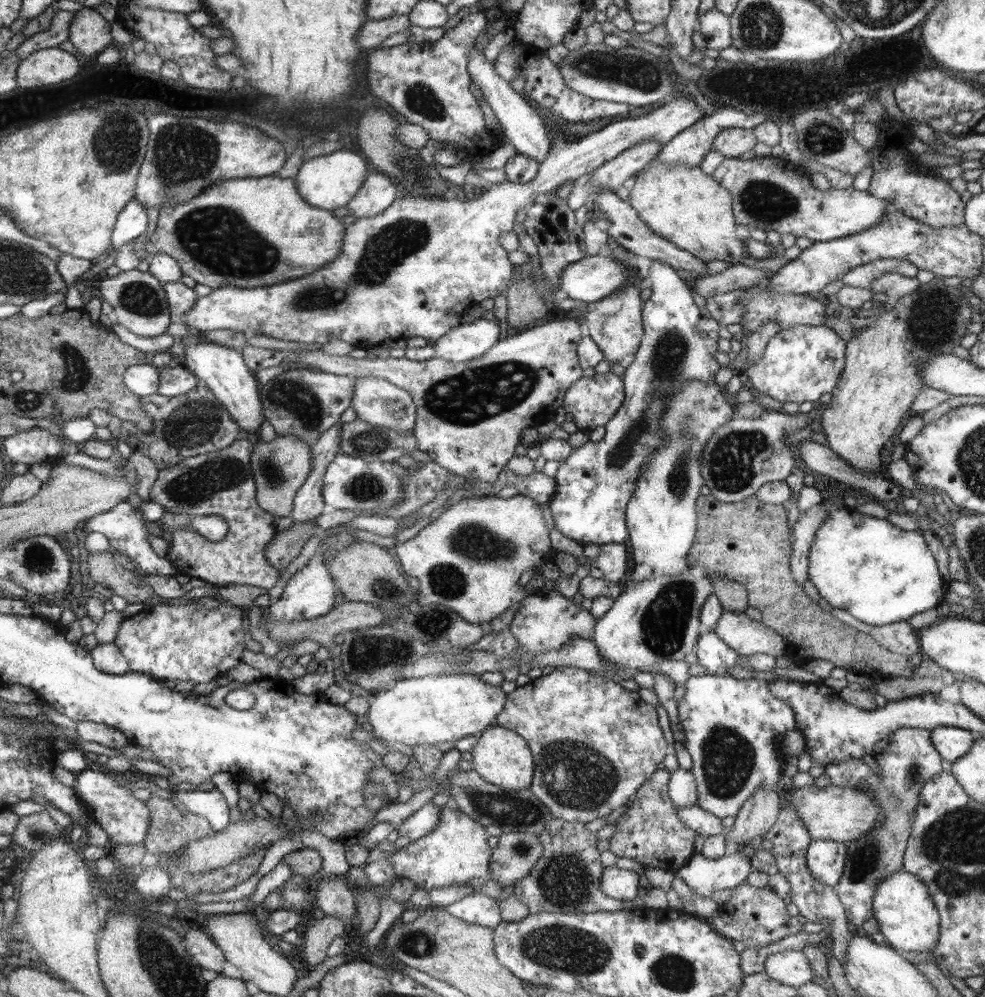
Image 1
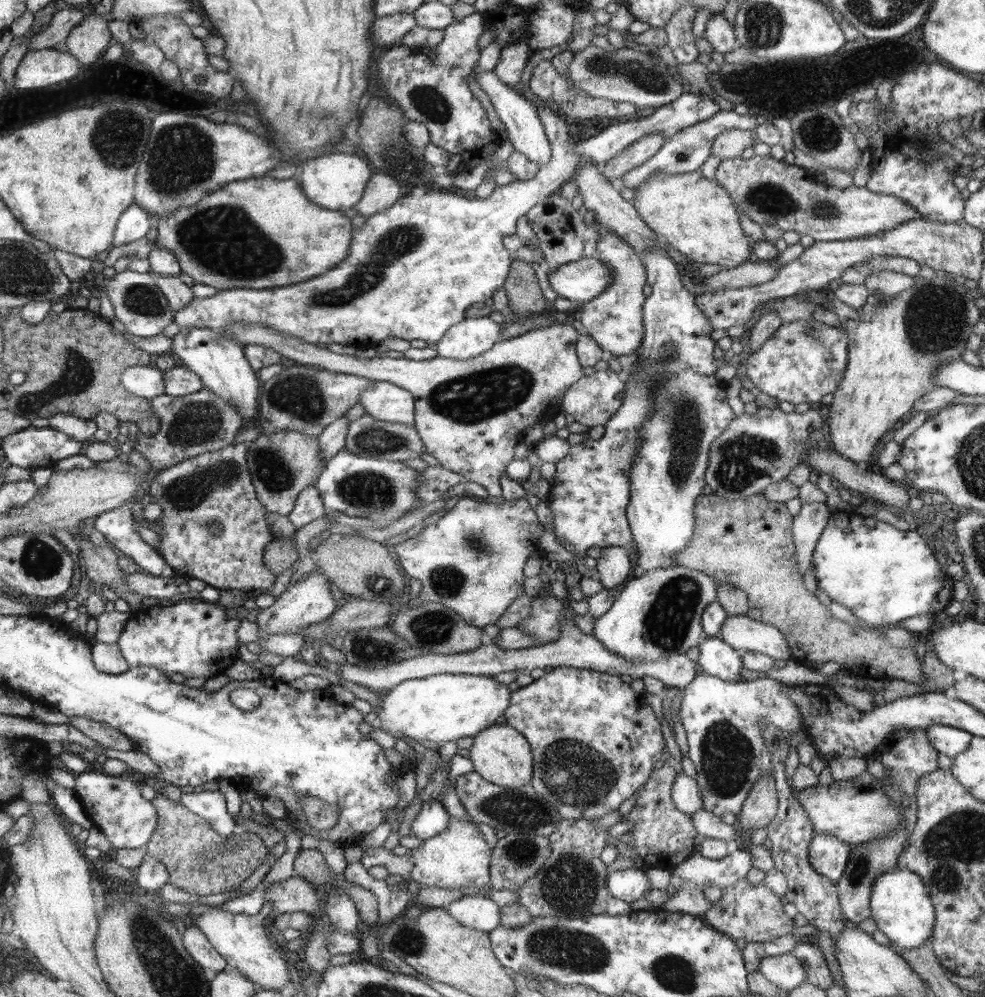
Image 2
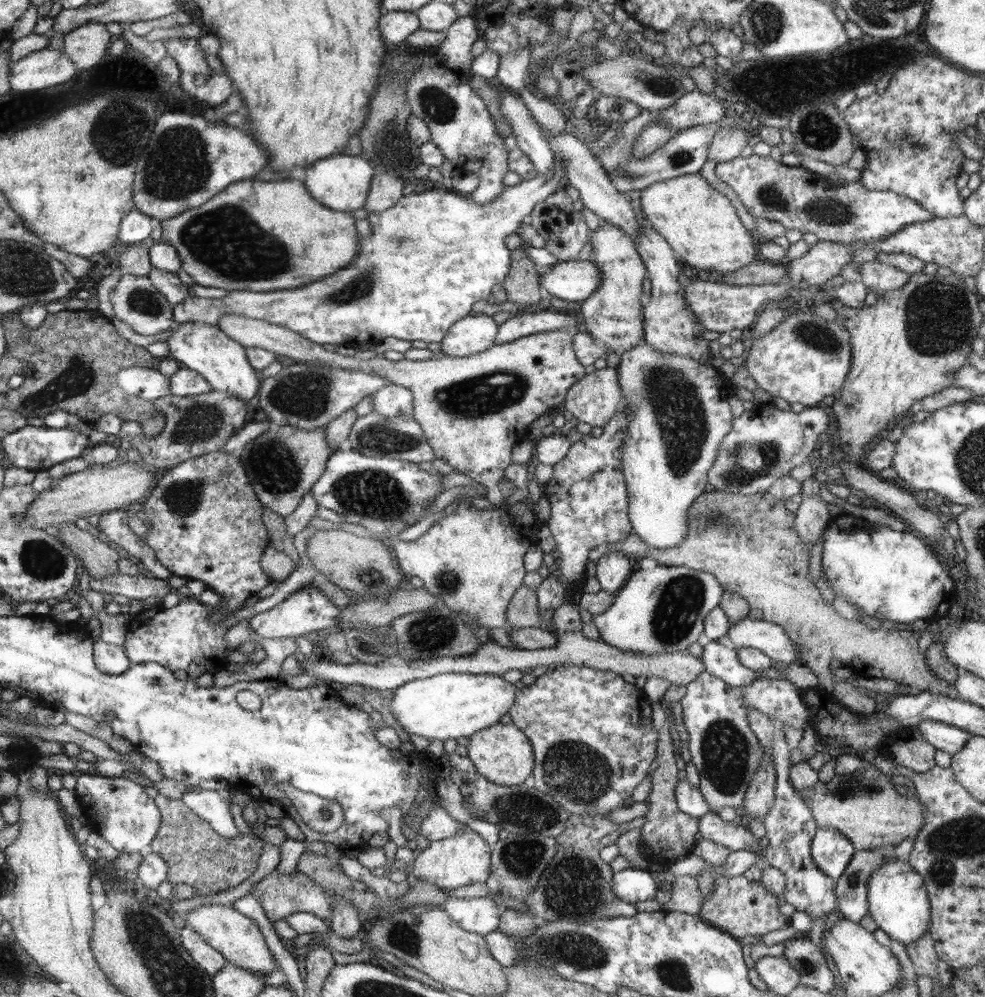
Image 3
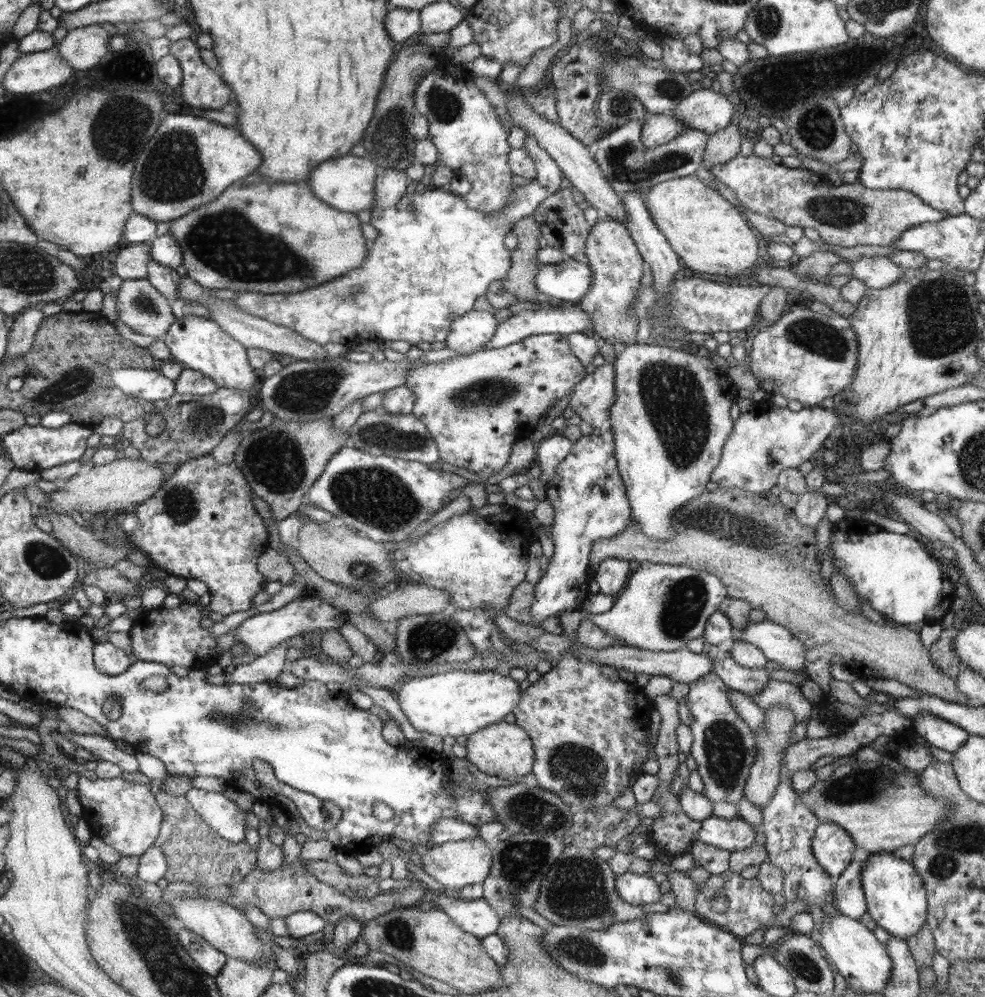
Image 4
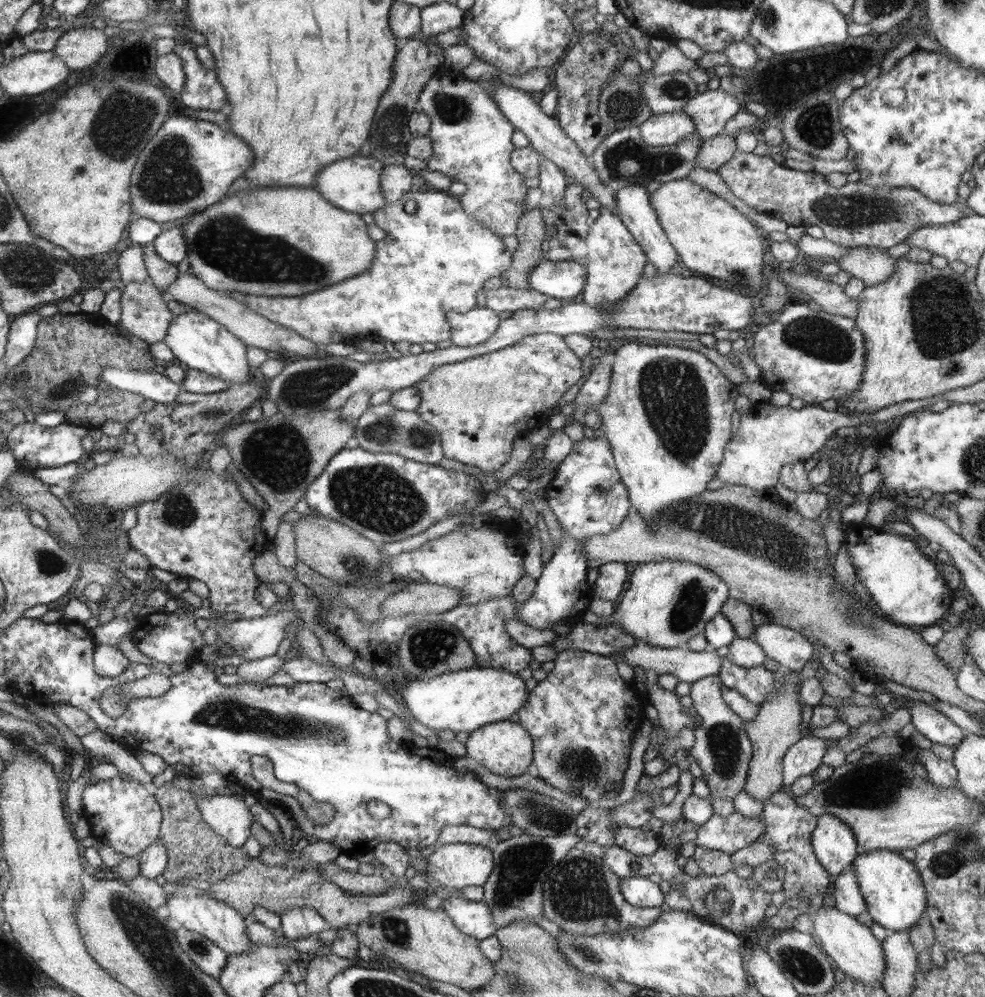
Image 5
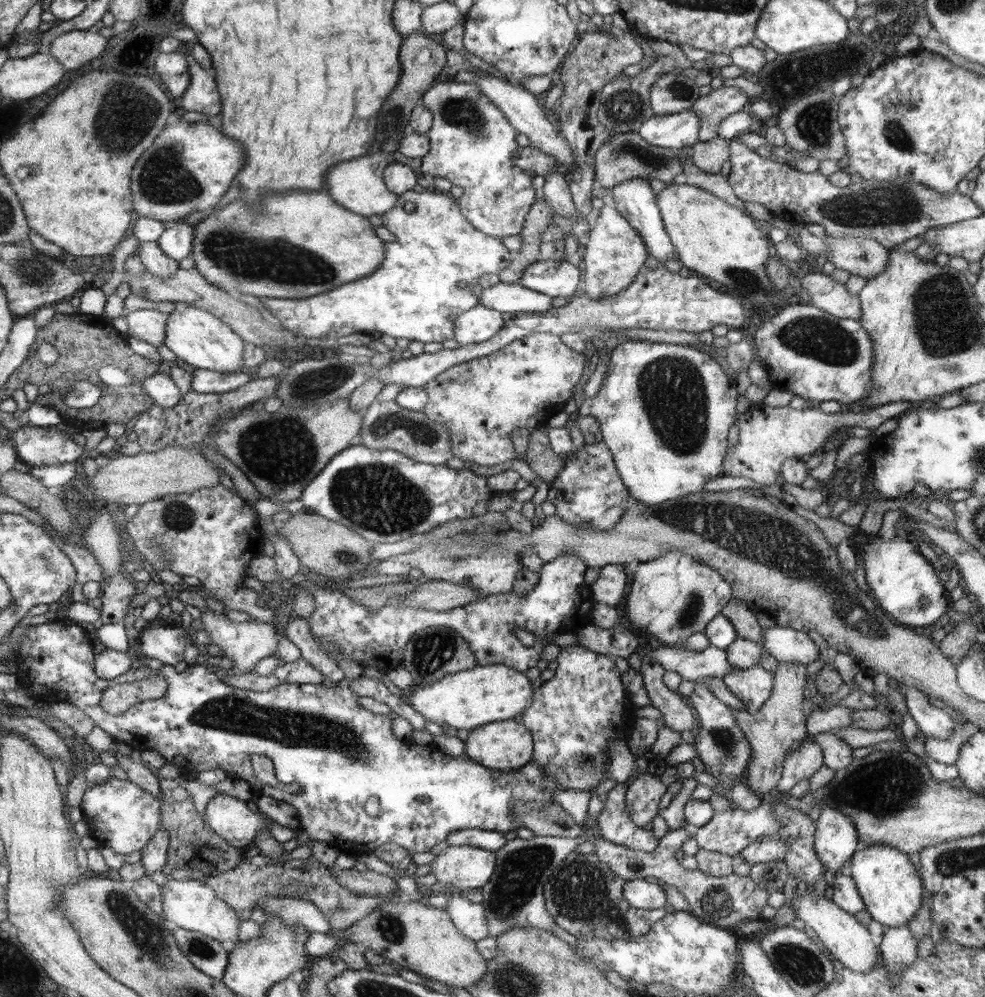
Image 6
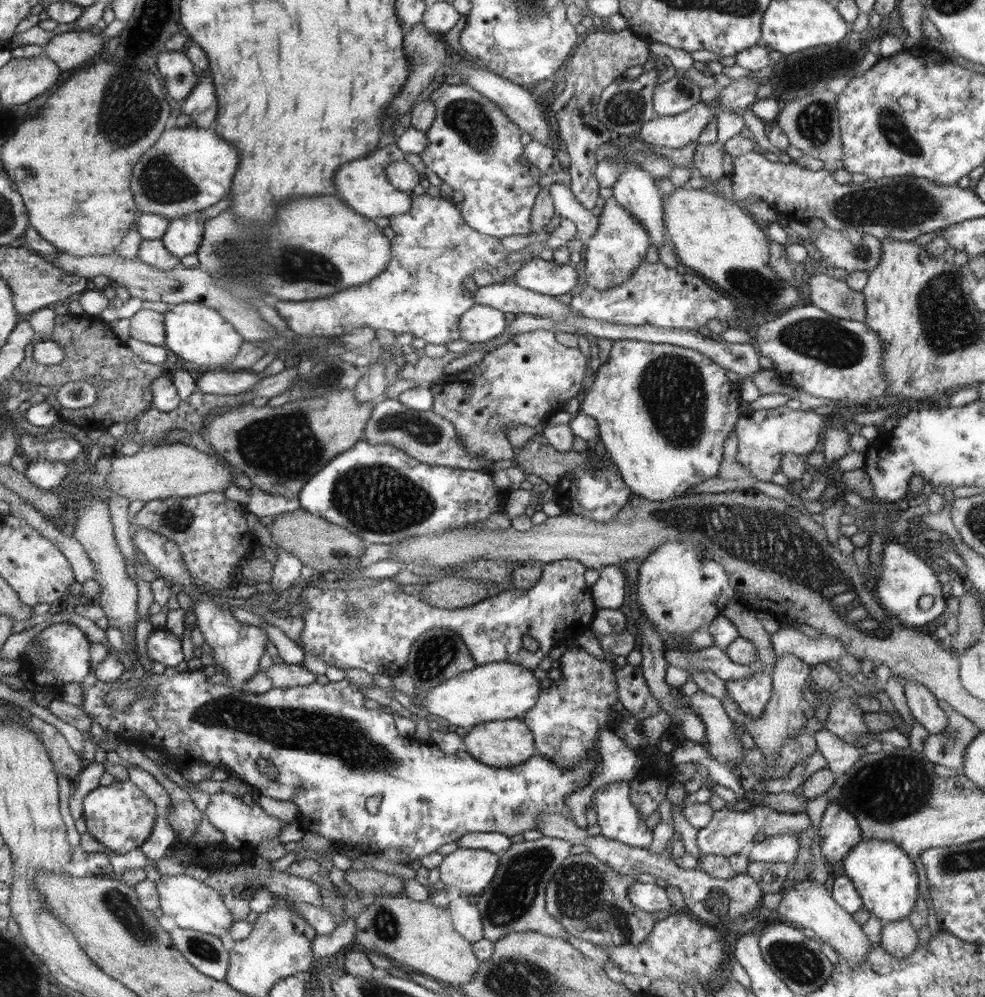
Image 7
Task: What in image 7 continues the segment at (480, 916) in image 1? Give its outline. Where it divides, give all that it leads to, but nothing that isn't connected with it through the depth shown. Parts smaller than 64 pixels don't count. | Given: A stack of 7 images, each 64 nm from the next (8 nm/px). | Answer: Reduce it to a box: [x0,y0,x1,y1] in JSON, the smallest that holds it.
[447,893,484,944]

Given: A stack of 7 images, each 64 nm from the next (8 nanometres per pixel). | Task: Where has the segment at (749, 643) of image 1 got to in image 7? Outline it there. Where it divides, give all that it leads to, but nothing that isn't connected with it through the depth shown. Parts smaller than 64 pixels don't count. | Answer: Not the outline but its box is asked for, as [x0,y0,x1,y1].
[770,624,848,664]

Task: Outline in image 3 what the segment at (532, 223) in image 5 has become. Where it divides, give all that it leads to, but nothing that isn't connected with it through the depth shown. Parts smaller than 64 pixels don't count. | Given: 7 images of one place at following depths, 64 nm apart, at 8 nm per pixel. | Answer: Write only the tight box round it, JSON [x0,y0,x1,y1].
[501,240,546,311]

